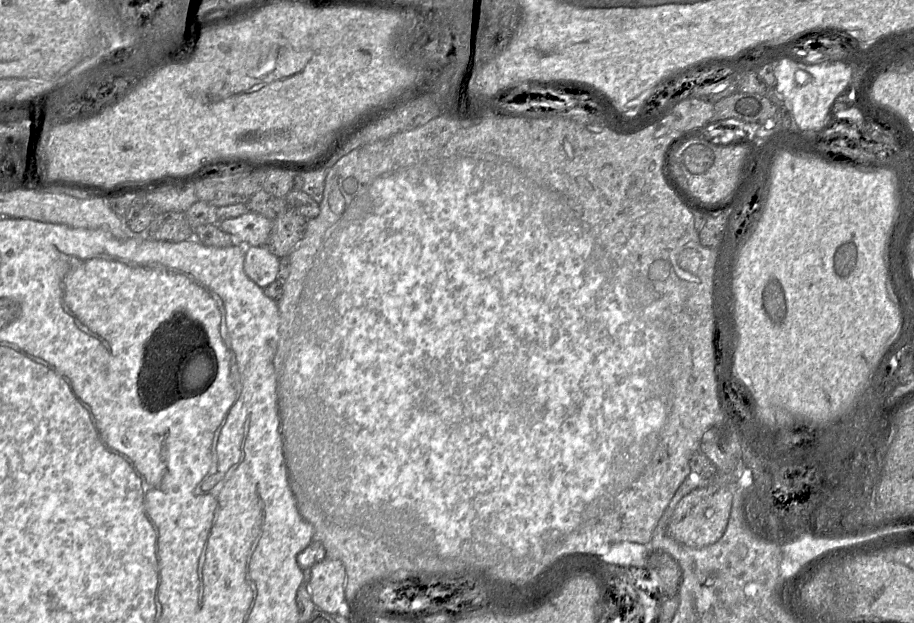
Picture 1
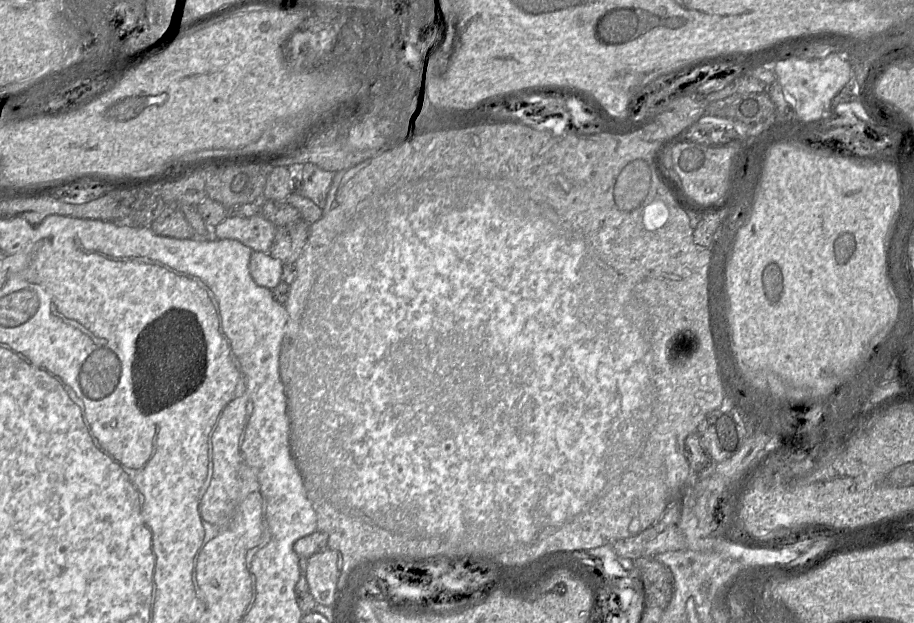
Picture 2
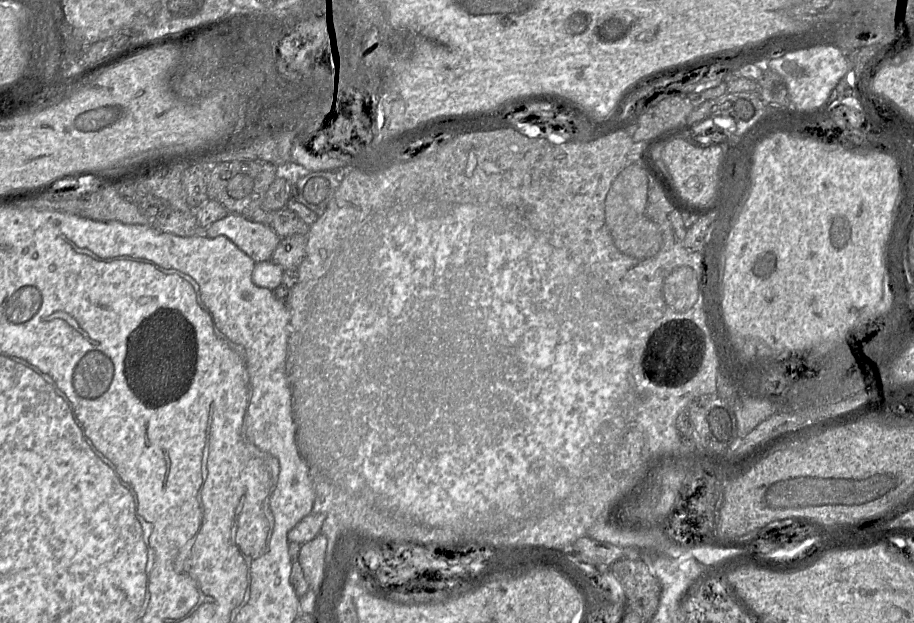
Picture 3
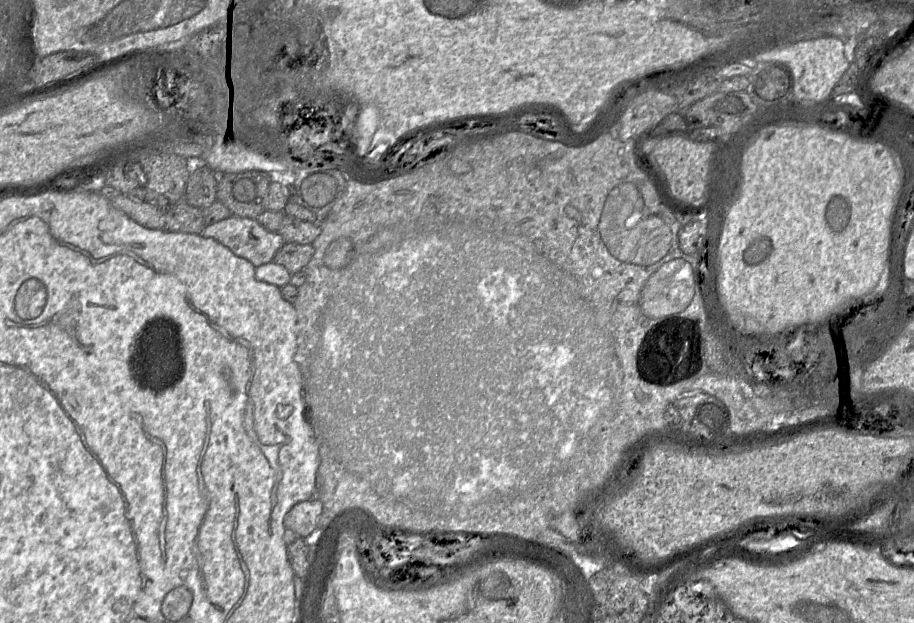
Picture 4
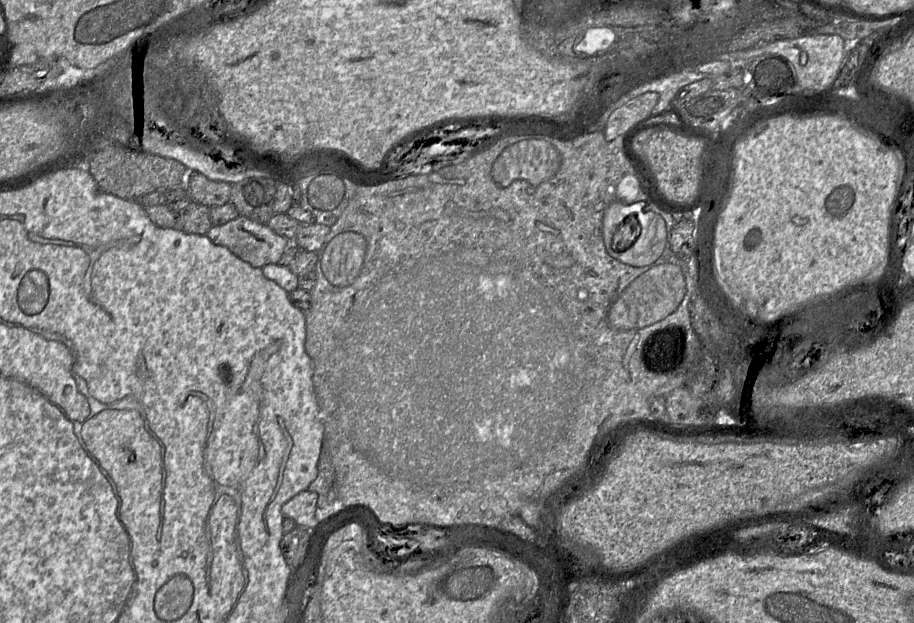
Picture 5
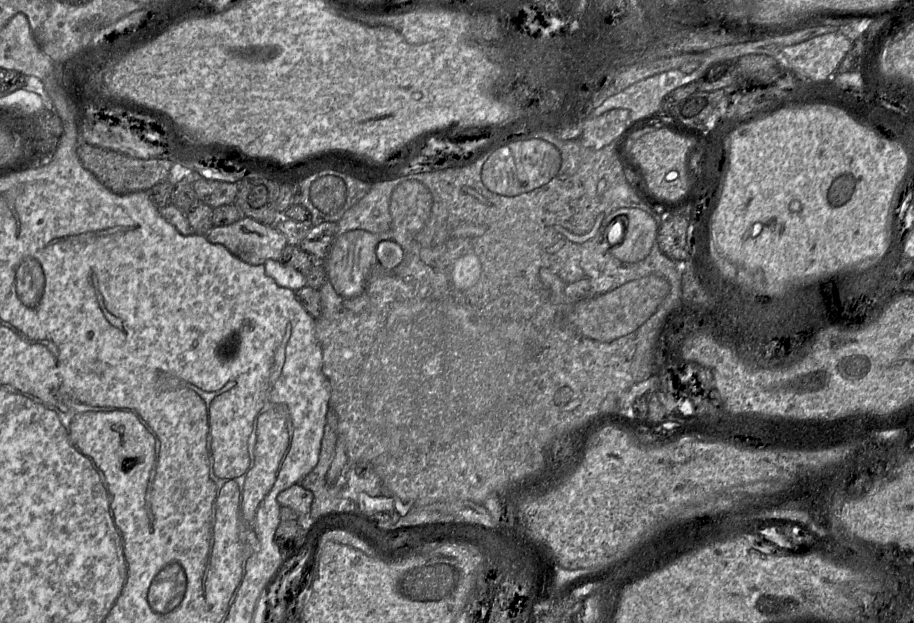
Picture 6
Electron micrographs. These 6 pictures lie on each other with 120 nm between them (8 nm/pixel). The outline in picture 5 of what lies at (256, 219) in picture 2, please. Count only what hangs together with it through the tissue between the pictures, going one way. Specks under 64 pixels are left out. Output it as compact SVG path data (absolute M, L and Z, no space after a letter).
M240 215L223 225L212 225L206 235L213 243L227 247L243 261L259 268L278 263L292 242L267 224Z

